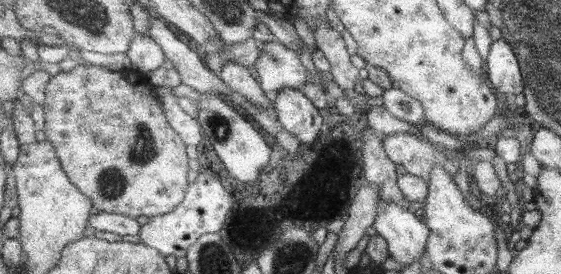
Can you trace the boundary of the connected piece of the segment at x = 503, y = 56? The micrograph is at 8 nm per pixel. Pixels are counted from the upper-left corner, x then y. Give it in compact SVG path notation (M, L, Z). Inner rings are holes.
M503 38L493 42L487 62L492 87L505 94L521 94L526 90L521 63L515 51Z

